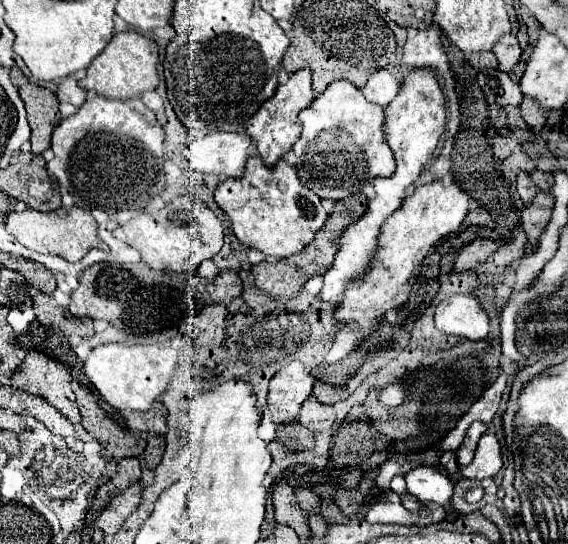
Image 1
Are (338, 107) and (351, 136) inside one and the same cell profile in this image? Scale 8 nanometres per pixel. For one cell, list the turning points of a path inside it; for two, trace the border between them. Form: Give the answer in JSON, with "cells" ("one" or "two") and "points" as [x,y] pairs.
{"cells":"one","points":[[344,122]]}

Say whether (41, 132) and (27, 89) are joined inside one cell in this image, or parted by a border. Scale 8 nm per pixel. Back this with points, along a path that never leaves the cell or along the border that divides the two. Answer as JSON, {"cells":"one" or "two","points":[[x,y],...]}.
{"cells":"one","points":[[35,110]]}

